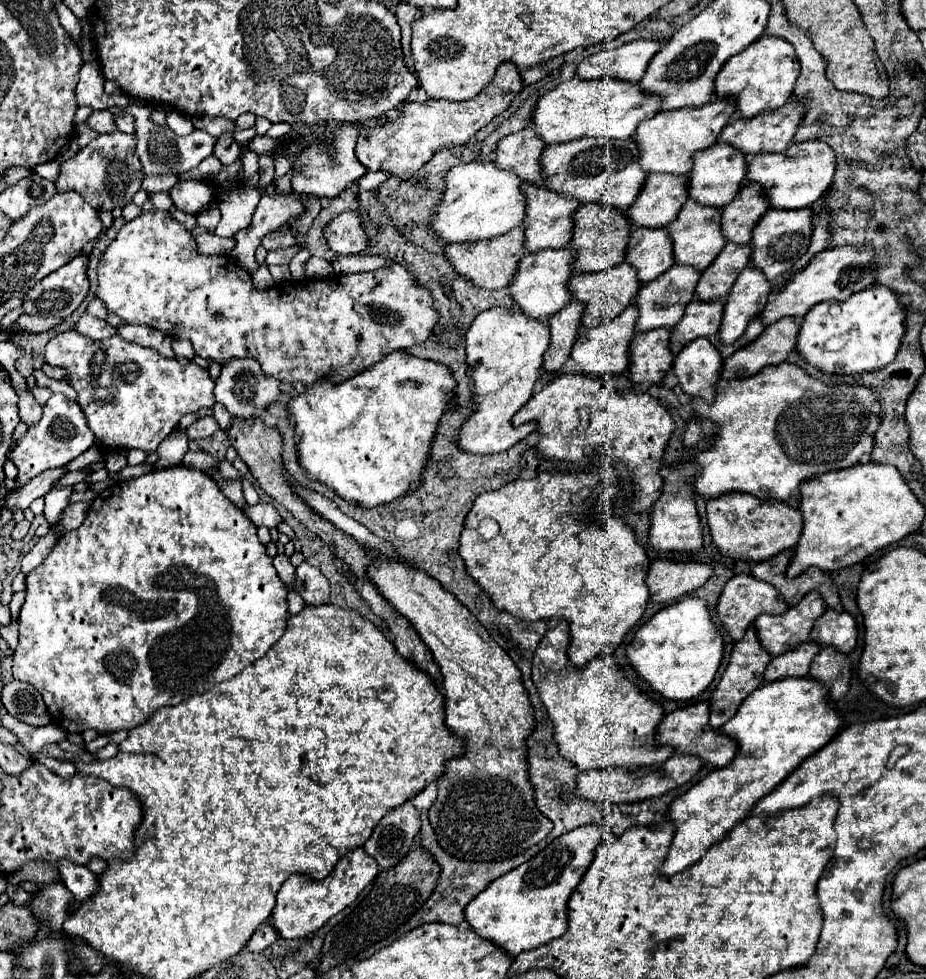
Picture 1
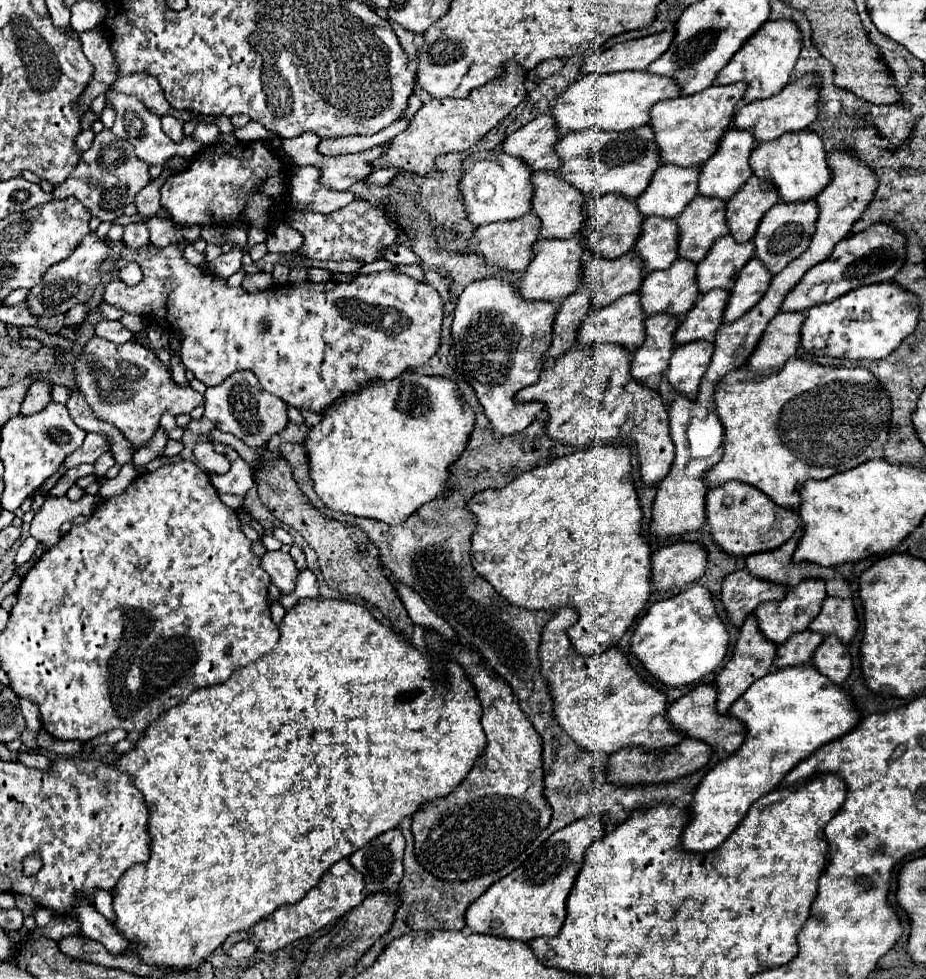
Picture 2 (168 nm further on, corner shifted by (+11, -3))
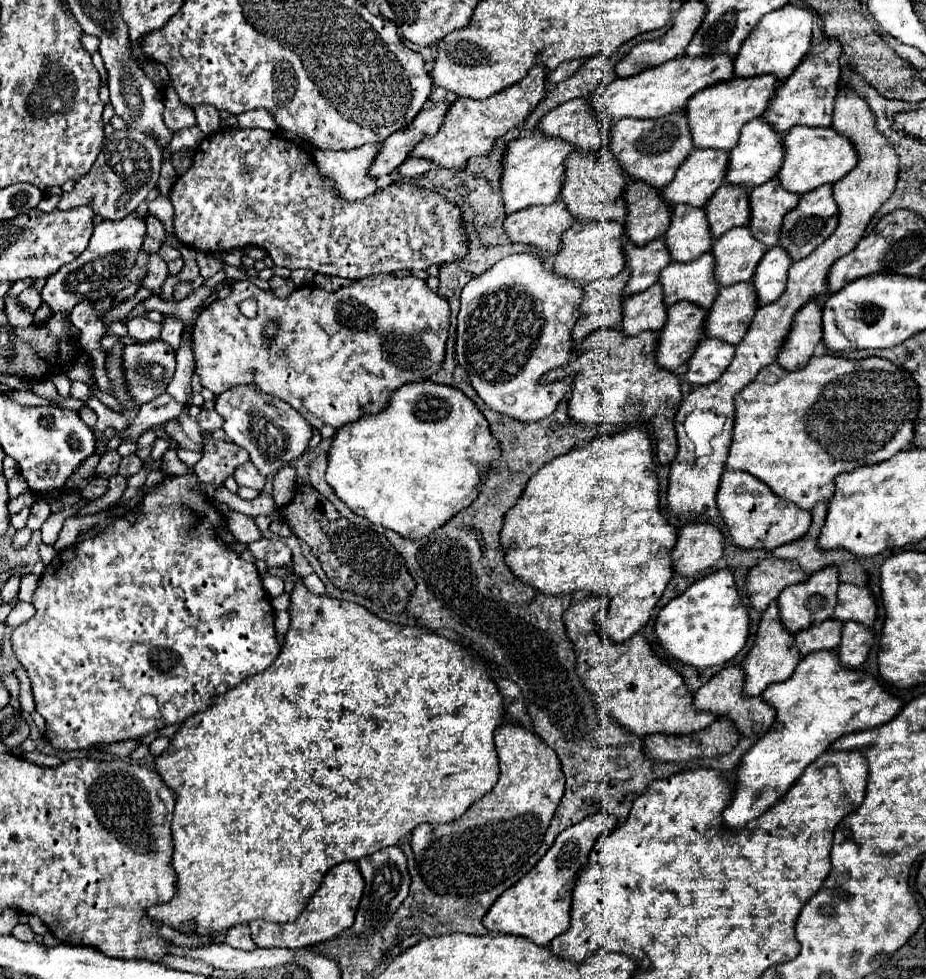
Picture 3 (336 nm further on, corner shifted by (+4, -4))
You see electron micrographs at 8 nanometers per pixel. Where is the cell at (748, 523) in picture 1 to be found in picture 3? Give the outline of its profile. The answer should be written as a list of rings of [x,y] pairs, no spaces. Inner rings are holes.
[[[741,470],[723,472],[717,494],[717,508],[729,528],[733,542],[741,548],[763,548],[771,552],[777,546],[799,540],[811,524],[809,510],[801,510],[787,500],[779,500],[779,496],[775,496],[767,484]]]

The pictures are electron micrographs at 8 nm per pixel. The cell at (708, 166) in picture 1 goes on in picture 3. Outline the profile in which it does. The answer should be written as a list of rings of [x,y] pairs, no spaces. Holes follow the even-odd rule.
[[[755,118],[743,126],[739,144],[729,154],[727,182],[743,184],[747,188],[765,184],[767,180],[775,178],[775,172],[779,172],[779,164],[783,164],[783,136],[775,132],[763,118]]]

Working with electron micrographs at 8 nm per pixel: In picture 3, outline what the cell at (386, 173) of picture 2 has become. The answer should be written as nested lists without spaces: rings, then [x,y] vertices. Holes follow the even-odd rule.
[[[407,158],[399,168],[397,168],[397,174],[403,176],[403,178],[413,178],[413,176],[419,176],[419,174],[425,174],[433,168],[433,164],[429,160],[415,160],[415,158]]]

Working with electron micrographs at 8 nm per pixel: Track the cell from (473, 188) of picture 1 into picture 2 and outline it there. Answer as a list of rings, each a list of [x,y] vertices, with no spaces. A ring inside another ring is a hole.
[[[480,151],[472,153],[462,163],[462,179],[460,179],[460,193],[464,197],[464,211],[466,221],[474,227],[496,223],[496,221],[514,221],[522,215],[530,213],[530,197],[532,197],[532,183],[530,183],[530,167],[524,165],[518,157],[506,155],[504,151]]]

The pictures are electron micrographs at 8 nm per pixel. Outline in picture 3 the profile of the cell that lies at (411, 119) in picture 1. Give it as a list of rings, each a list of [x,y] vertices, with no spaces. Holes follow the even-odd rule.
[[[537,64],[529,70],[529,74],[521,82],[493,94],[487,100],[457,98],[451,104],[451,108],[447,110],[443,126],[437,132],[437,136],[425,138],[421,144],[417,144],[413,148],[413,152],[409,156],[427,158],[433,164],[443,166],[443,168],[465,168],[469,158],[487,156],[493,150],[495,142],[501,136],[505,136],[511,128],[519,126],[535,110],[535,106],[545,98],[545,94],[547,94],[547,90],[545,90],[547,80],[545,78],[547,78],[545,66]]]

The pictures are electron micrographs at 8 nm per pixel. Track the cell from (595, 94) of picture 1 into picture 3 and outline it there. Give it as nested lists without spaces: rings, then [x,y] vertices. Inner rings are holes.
[[[717,52],[717,56],[679,56],[657,68],[645,70],[637,76],[613,80],[611,84],[591,94],[589,106],[593,112],[605,114],[613,122],[621,118],[659,118],[659,116],[683,110],[687,100],[695,92],[733,78],[735,78],[733,56],[727,56],[727,52],[723,54]]]

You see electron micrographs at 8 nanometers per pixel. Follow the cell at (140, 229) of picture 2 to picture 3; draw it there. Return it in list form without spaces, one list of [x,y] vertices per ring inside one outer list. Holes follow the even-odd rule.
[[[151,254],[151,260],[149,260],[149,264],[147,264],[147,270],[149,270],[149,274],[147,274],[147,278],[143,280],[143,286],[145,286],[147,290],[151,290],[153,296],[159,296],[159,294],[161,294],[161,286],[163,286],[163,282],[165,282],[165,278],[169,276],[167,264],[163,262],[163,258],[161,258],[159,254]]]

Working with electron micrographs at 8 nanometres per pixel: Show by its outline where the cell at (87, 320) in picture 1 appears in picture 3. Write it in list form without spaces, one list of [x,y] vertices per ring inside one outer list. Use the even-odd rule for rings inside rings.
[[[133,318],[127,322],[127,330],[129,336],[135,338],[137,342],[151,342],[151,340],[159,340],[161,338],[161,324],[155,324],[147,318]]]

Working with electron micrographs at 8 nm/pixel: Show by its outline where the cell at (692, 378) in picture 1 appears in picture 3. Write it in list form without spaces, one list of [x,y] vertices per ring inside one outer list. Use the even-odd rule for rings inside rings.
[[[703,338],[689,360],[689,370],[685,374],[691,386],[705,386],[727,370],[735,354],[735,346],[719,340],[719,338]]]

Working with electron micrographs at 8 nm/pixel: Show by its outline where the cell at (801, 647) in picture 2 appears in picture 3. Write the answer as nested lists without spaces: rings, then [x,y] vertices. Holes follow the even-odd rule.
[[[829,618],[821,624],[817,624],[817,626],[809,626],[805,630],[799,630],[795,634],[795,642],[797,642],[797,648],[799,648],[801,656],[807,656],[807,654],[817,652],[817,650],[839,648],[841,628],[843,628],[843,622],[839,622],[835,618]]]

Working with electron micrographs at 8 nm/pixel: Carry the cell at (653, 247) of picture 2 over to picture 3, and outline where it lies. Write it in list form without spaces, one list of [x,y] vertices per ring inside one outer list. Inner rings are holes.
[[[677,204],[665,242],[671,250],[671,258],[677,262],[691,262],[705,252],[711,252],[713,240],[711,232],[707,232],[707,216],[703,216],[703,208]]]

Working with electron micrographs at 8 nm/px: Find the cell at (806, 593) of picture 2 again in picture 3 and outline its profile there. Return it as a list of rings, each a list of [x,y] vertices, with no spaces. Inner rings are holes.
[[[821,568],[819,572],[809,576],[805,582],[785,588],[779,594],[779,610],[781,610],[783,624],[791,632],[799,632],[813,624],[829,620],[833,616],[833,610],[837,604],[837,588],[839,588],[839,570],[837,568]]]

